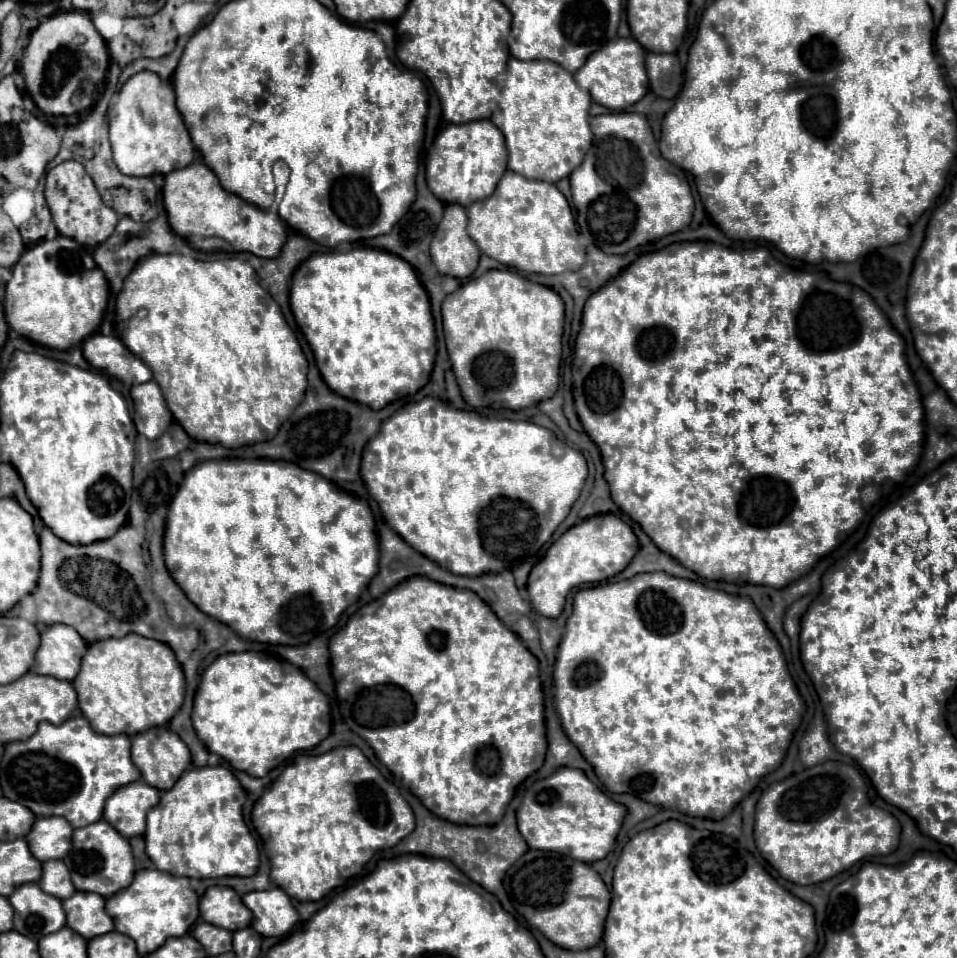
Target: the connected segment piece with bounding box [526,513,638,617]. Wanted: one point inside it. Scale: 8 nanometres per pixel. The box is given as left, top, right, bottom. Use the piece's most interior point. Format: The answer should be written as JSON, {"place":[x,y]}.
{"place":[599,547]}

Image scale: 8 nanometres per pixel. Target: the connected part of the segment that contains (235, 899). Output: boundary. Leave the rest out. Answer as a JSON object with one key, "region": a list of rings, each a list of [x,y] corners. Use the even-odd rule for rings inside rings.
{"region":[[[208,887],[200,899],[200,917],[216,927],[236,931],[250,925],[250,911],[230,887]]]}

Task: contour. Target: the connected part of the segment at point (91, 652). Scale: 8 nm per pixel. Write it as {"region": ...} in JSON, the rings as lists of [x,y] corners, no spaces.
{"region":[[[126,635],[122,639],[104,639],[90,643],[86,655],[82,657],[82,669],[72,681],[78,693],[78,707],[90,721],[94,731],[104,735],[136,735],[156,725],[166,725],[184,701],[184,673],[174,657],[174,651],[160,641],[146,639],[142,635]]]}

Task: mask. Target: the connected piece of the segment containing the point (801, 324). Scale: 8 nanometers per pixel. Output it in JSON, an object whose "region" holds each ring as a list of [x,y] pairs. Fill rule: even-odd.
{"region":[[[684,241],[684,243],[672,243],[654,253],[640,255],[618,277],[614,277],[610,283],[606,283],[602,289],[598,289],[596,293],[590,295],[590,311],[588,311],[588,301],[586,301],[584,315],[582,315],[582,329],[576,337],[576,347],[574,347],[572,377],[574,377],[574,407],[576,407],[580,423],[584,425],[584,431],[592,437],[592,441],[600,449],[602,463],[604,463],[604,479],[610,485],[610,495],[612,495],[614,503],[644,529],[644,533],[656,543],[656,547],[660,551],[668,553],[678,563],[692,569],[694,573],[698,573],[704,579],[730,581],[730,583],[754,583],[754,585],[768,585],[768,587],[776,587],[776,589],[782,589],[788,583],[800,579],[814,567],[814,563],[822,555],[826,555],[828,551],[832,551],[838,545],[838,533],[852,529],[864,517],[866,509],[878,499],[882,483],[884,481],[900,481],[906,475],[906,471],[918,461],[918,457],[922,453],[922,419],[924,419],[922,401],[920,401],[916,381],[912,387],[912,373],[904,359],[904,339],[892,327],[890,319],[882,313],[882,309],[874,303],[874,299],[868,293],[864,293],[862,289],[850,287],[850,283],[828,281],[820,273],[810,275],[808,272],[792,271],[786,265],[778,263],[766,247],[735,251],[724,245],[712,243],[712,241]]]}

